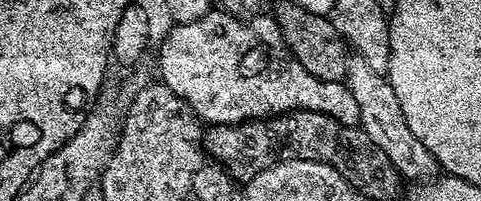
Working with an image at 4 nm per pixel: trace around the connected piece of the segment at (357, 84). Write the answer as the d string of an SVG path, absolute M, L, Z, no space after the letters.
M353 56L347 64L345 82L355 96L355 104L359 104L360 129L371 136L374 144L379 144L379 152L387 152L387 160L395 164L402 179L409 181L410 178L413 184L436 179L439 167L435 156L431 156L431 152L427 152L427 148L419 144L419 136L415 136L415 132L407 128L407 116L403 116L403 108L399 108L399 96L395 96L395 88L391 88L388 77L375 73L364 60Z

